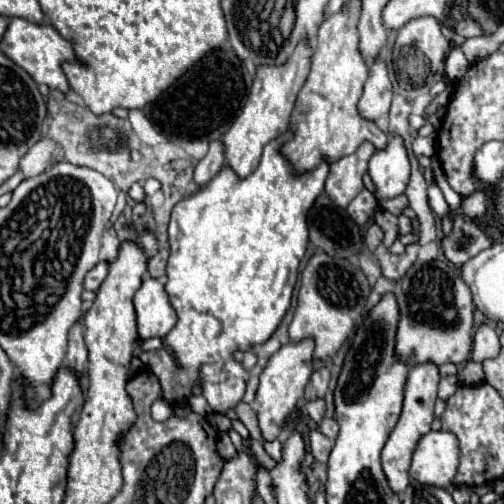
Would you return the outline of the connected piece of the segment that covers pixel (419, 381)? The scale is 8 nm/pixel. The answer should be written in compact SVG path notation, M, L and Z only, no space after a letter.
M419 363L415 367L411 367L409 377L407 377L407 385L405 385L405 401L403 401L403 413L395 425L395 429L391 431L383 451L381 451L381 465L383 465L383 473L389 481L389 487L393 493L401 493L407 485L409 485L409 465L411 465L411 455L413 449L419 441L421 435L431 431L431 423L433 423L433 405L437 399L437 385L439 385L439 367L435 367L435 363Z

